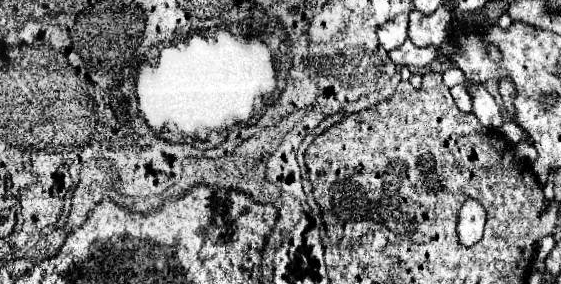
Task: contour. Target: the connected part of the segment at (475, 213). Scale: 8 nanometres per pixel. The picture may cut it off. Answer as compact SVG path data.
M466 199L458 215L457 233L461 244L474 245L480 241L483 236L484 223L486 223L484 207L474 199Z

